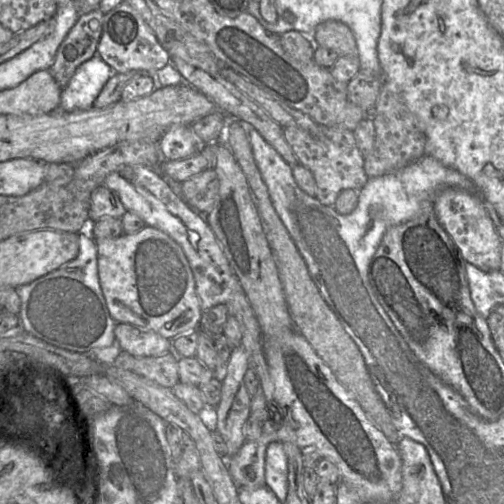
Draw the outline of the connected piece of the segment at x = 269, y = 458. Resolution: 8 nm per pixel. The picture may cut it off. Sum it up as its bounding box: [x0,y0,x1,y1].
[265,442,288,503]

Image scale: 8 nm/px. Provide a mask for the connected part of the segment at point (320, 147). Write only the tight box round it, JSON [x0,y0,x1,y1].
[283,127,368,206]

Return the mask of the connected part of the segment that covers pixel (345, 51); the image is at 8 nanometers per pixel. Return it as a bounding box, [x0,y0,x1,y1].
[313,20,356,57]

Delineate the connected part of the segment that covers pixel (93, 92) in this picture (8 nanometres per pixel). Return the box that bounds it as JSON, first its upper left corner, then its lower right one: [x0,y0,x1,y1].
[59,55,115,112]

